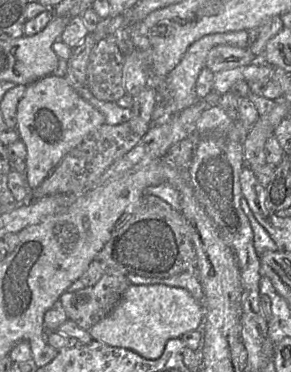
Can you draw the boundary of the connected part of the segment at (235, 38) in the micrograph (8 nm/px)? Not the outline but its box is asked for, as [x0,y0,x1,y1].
[153,30,248,123]

